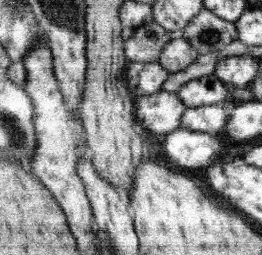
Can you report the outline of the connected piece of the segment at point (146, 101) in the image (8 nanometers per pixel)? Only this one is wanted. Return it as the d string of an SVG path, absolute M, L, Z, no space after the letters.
M177 91L141 96L138 101L139 125L157 136L165 136L181 127L187 107Z

